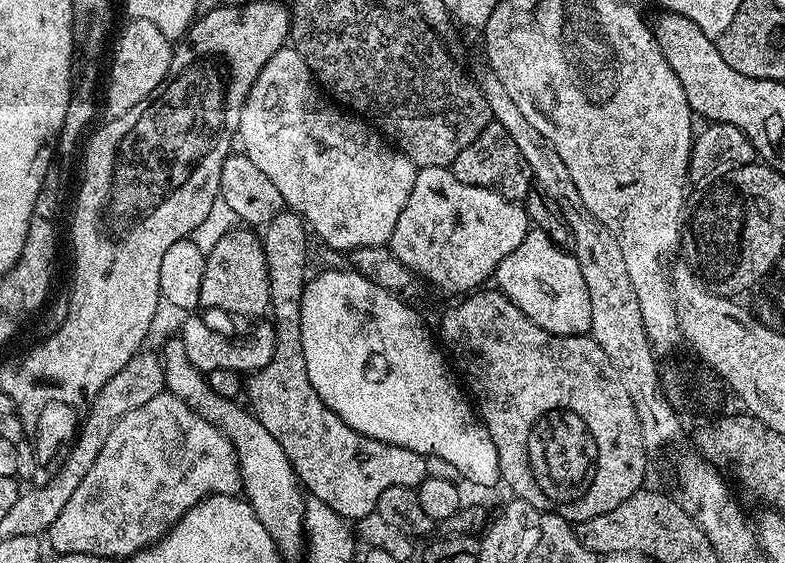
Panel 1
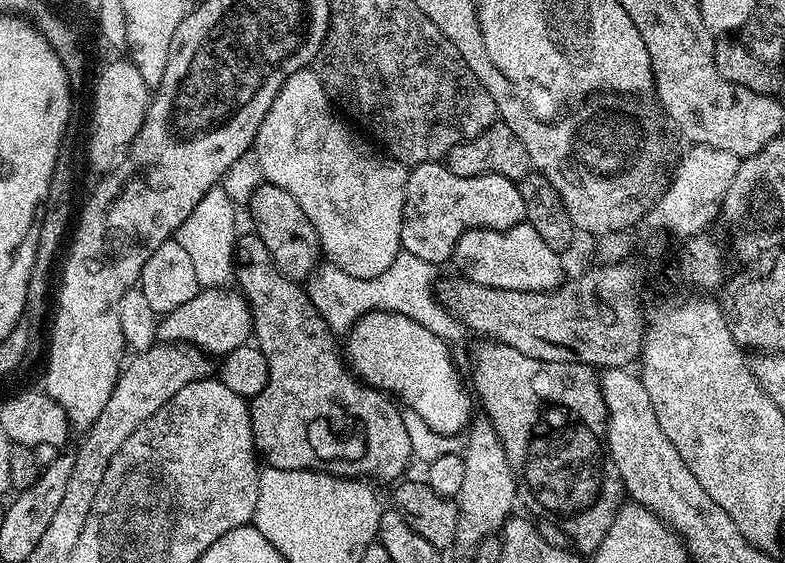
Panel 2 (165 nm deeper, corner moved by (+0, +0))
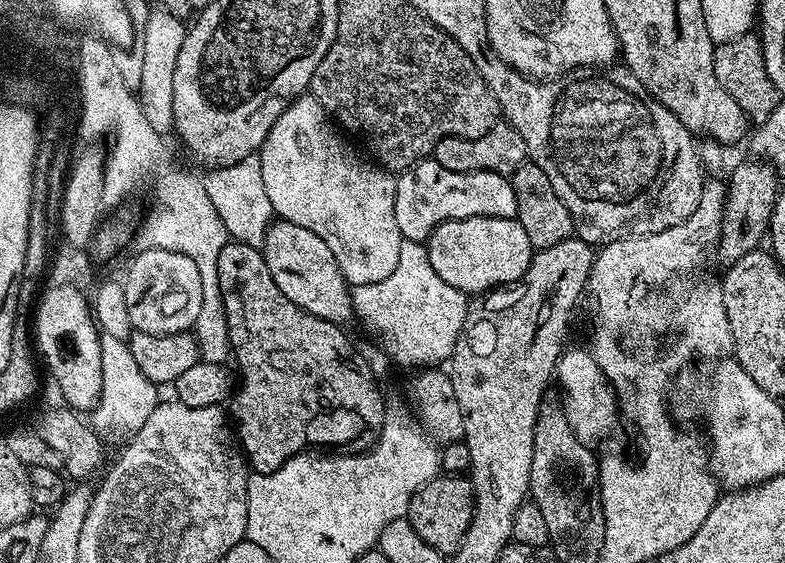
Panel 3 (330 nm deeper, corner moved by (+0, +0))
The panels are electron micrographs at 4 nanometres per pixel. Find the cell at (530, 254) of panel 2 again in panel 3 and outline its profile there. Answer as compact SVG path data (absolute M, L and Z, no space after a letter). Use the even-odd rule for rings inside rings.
M493 216L442 222L429 232L426 247L434 274L438 274L442 282L469 294L483 294L493 288L515 284L526 274L534 255L530 238L526 238L526 230L522 230L516 219Z

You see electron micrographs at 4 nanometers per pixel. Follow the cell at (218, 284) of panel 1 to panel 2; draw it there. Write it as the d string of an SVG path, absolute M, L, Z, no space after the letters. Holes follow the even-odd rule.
M204 286L190 298L190 302L178 306L159 321L158 336L161 341L190 344L205 353L227 354L245 347L252 331L252 309L239 291L228 286Z

